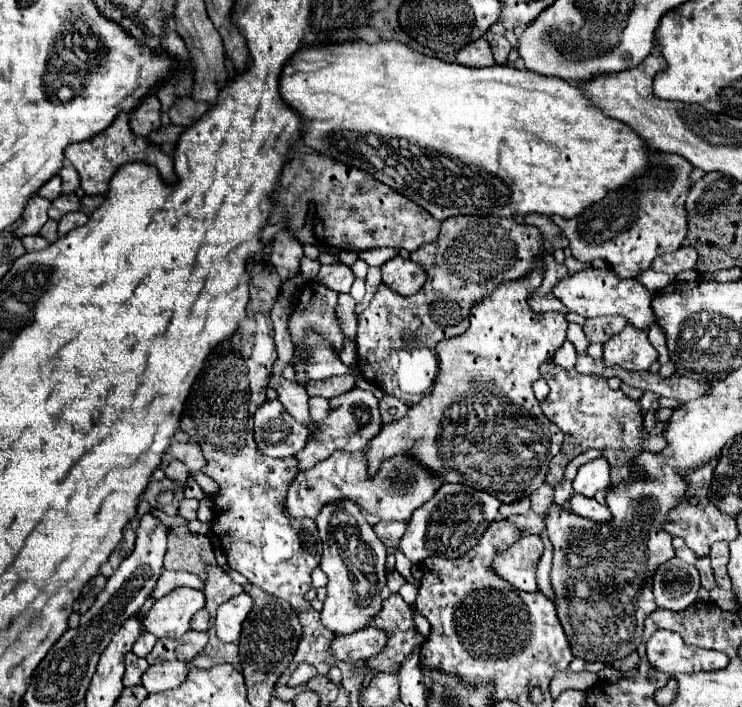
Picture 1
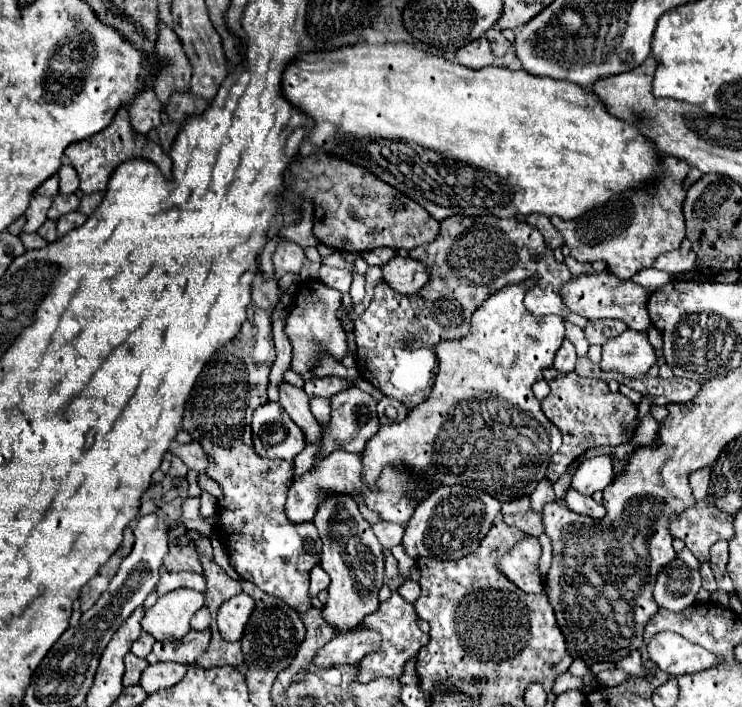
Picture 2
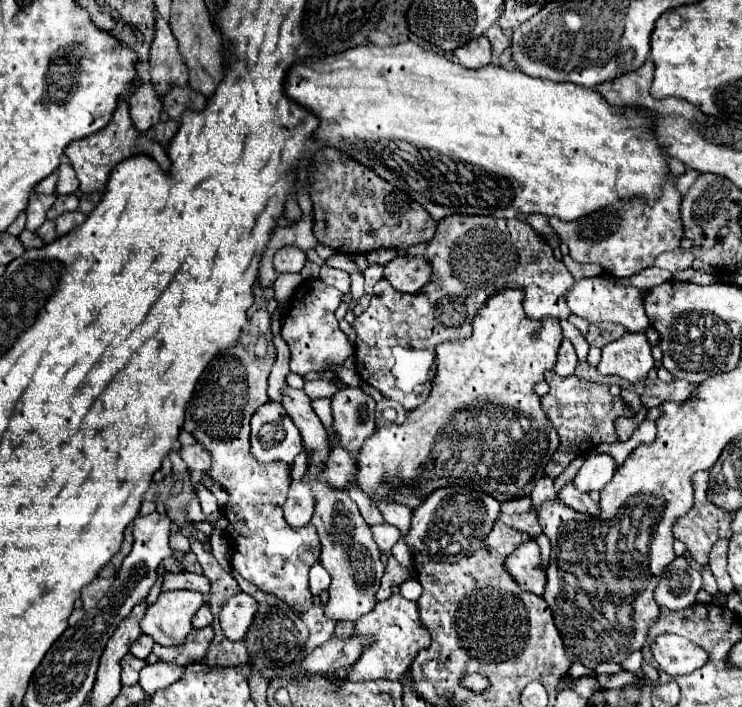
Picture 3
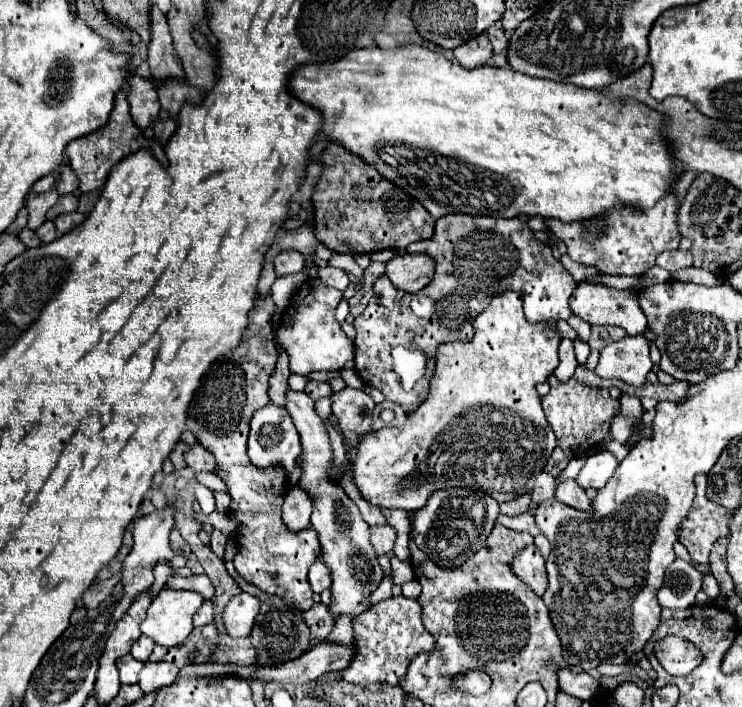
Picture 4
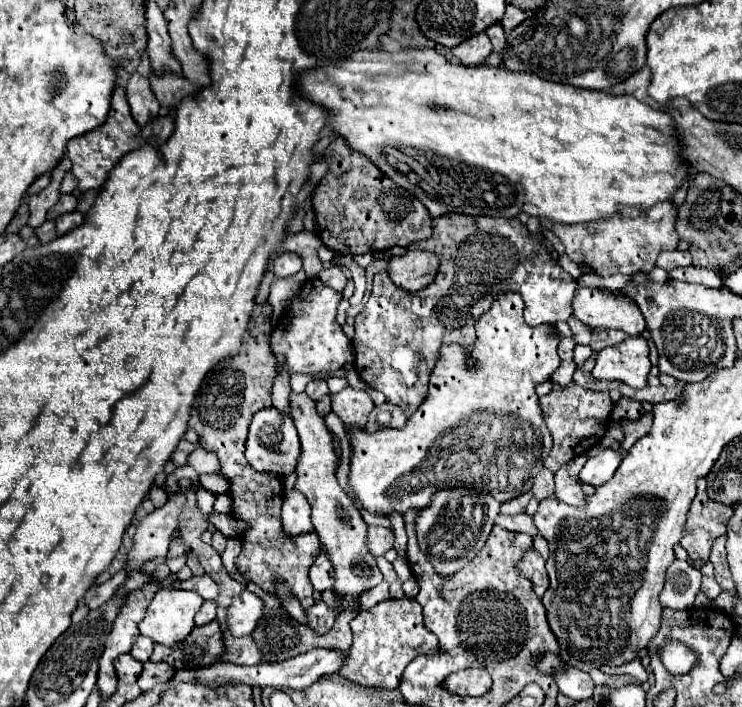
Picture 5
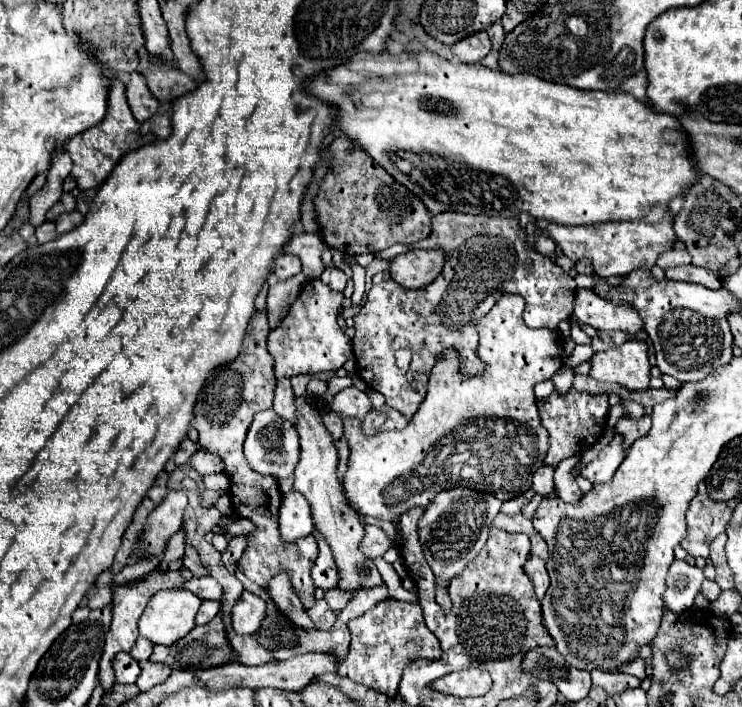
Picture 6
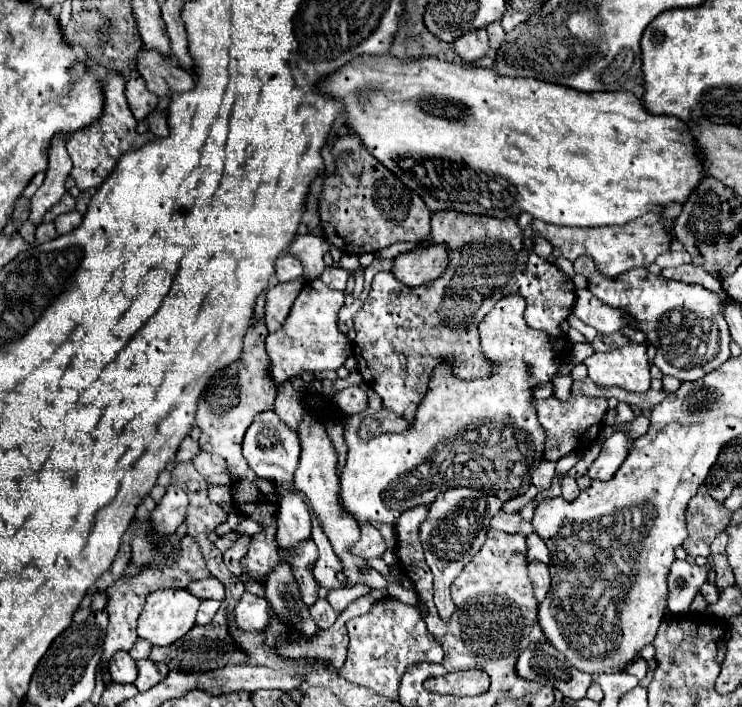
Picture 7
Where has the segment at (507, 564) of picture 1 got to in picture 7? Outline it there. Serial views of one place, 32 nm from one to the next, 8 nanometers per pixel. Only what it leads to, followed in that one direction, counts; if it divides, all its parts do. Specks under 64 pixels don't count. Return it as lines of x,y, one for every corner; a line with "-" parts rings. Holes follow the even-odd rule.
530,562
528,564
528,574
530,574
532,586
536,590
536,600
542,602
542,598
546,598
546,592
550,588
550,572
548,572
548,566
544,566
540,562

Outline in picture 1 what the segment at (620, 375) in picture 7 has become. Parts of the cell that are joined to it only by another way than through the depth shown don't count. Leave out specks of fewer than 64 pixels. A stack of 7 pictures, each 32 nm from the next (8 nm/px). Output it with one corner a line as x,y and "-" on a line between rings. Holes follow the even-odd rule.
626,326
604,344
606,366
620,366
626,372
644,372
658,360
658,352
648,342
648,332

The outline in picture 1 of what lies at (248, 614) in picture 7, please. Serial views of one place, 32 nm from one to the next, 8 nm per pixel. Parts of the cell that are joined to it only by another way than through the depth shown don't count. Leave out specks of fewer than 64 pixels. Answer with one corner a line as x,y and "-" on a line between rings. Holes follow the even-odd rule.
242,592
218,608
216,634
220,640
238,642
240,632
242,632
242,624
246,622
246,614
250,614
252,604
254,604
252,598

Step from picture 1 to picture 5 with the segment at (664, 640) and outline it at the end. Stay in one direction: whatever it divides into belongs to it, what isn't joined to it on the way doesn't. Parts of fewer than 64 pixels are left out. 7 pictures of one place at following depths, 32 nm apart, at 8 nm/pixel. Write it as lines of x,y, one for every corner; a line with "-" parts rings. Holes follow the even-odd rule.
668,642
668,646
662,652
662,662
672,674
684,674
688,672
688,668
694,666
696,658
694,658
694,652
682,646
680,642
674,642
674,644

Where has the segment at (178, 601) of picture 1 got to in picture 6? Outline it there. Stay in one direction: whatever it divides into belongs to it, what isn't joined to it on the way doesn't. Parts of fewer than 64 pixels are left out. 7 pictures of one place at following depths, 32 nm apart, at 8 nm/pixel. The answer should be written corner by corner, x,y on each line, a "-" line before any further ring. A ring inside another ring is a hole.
160,590
150,598
146,610
142,612
142,618
138,620
138,632
140,636
148,638
152,644
170,646
176,640
184,638
194,628
194,616
200,604
202,600
188,590

